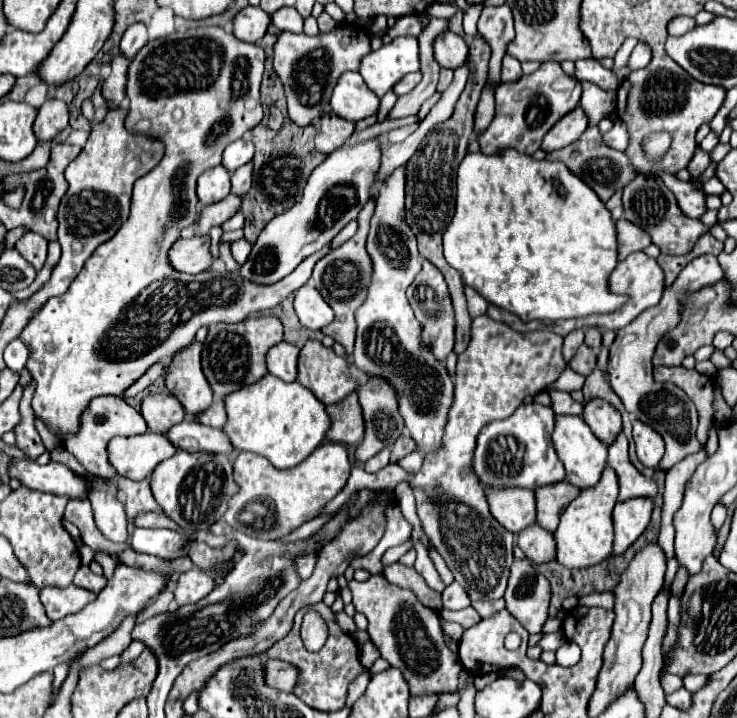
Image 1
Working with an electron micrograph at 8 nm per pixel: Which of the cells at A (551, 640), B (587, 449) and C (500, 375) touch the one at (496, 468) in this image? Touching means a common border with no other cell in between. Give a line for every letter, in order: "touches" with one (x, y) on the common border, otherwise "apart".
A: apart
B: touches (555, 449)
C: touches (476, 445)

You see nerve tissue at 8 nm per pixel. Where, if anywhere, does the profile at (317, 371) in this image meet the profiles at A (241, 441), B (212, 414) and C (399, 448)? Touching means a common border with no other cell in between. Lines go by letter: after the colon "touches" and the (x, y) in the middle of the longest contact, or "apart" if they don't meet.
A: touches (311, 392)
B: apart
C: apart

